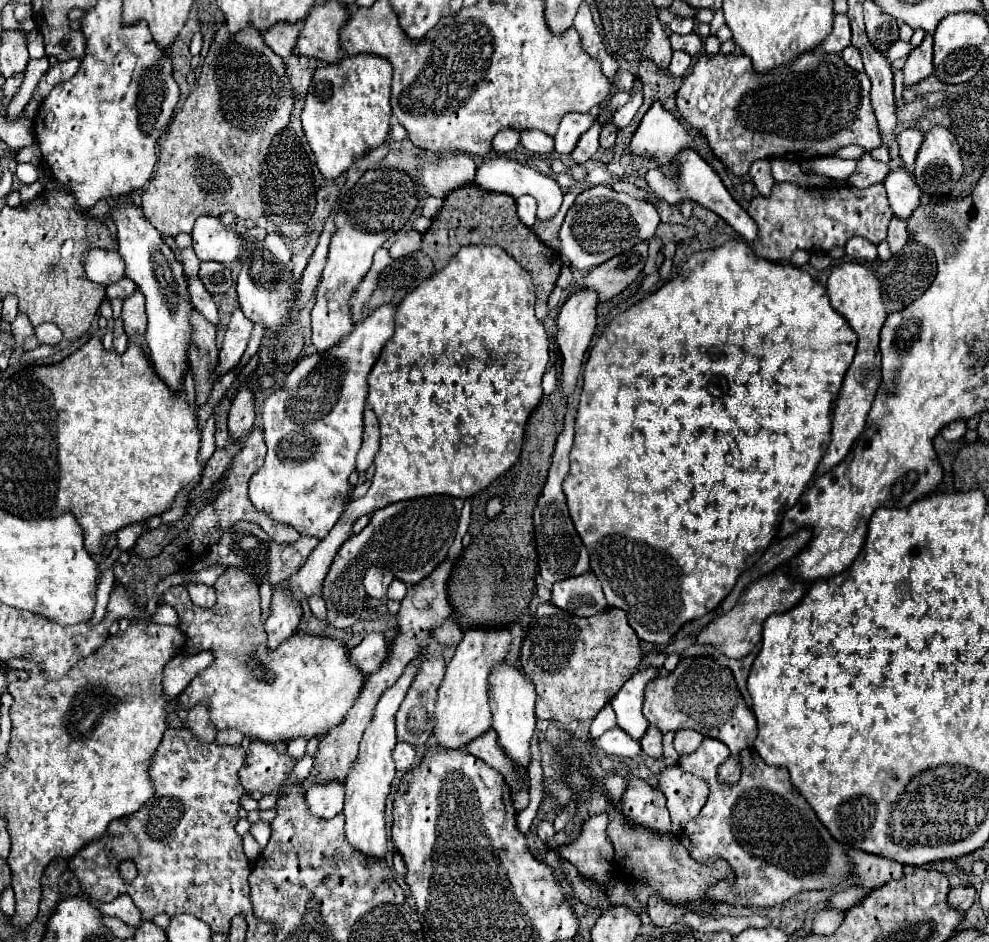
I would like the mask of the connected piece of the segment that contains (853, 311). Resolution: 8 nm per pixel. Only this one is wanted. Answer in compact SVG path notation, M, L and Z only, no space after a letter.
M841 263L833 267L829 279L827 279L827 291L831 305L849 321L853 331L859 337L857 353L851 363L851 367L845 373L841 395L837 401L837 409L833 413L833 431L831 431L831 443L821 459L821 465L817 469L817 475L829 471L833 465L841 463L855 439L861 435L861 429L865 429L865 419L871 409L871 403L875 399L877 387L881 383L881 353L879 353L879 331L883 327L883 321L887 317L887 311L883 307L881 299L881 283L875 275L875 271L863 263Z

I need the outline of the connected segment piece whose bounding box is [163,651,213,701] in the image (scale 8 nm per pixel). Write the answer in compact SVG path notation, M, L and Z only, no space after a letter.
M205 651L199 655L177 655L165 665L165 693L167 699L173 701L179 697L179 693L191 683L191 679L203 671L203 667L209 667L213 661L213 653Z

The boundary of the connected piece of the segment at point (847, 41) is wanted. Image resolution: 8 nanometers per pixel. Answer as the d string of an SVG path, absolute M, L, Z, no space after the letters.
M835 15L833 17L833 29L827 35L827 39L819 43L819 49L827 51L827 53L839 53L839 51L843 51L849 45L851 45L849 17L847 15Z

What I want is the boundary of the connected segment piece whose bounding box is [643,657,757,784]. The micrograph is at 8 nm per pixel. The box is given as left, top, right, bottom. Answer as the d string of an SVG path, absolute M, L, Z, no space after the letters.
M709 657L681 659L677 669L669 677L657 677L647 685L643 713L649 723L661 729L661 733L695 729L705 737L723 741L731 750L732 758L719 767L718 779L721 783L727 784L739 781L741 775L739 751L753 747L753 741L757 737L757 723L753 711L745 705L735 685L735 679L727 667L721 667Z

